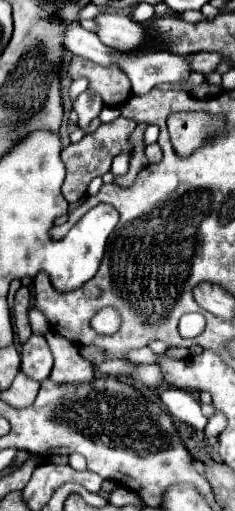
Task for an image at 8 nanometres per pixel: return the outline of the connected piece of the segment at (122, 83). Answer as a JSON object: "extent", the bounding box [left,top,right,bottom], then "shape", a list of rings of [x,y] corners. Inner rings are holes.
{"extent":[67,56,131,106],"shape":[[[73,56],[67,70],[73,80],[87,76],[89,90],[97,92],[103,98],[105,106],[121,106],[127,96],[131,96],[131,82],[117,66],[99,66],[81,56]]]}

